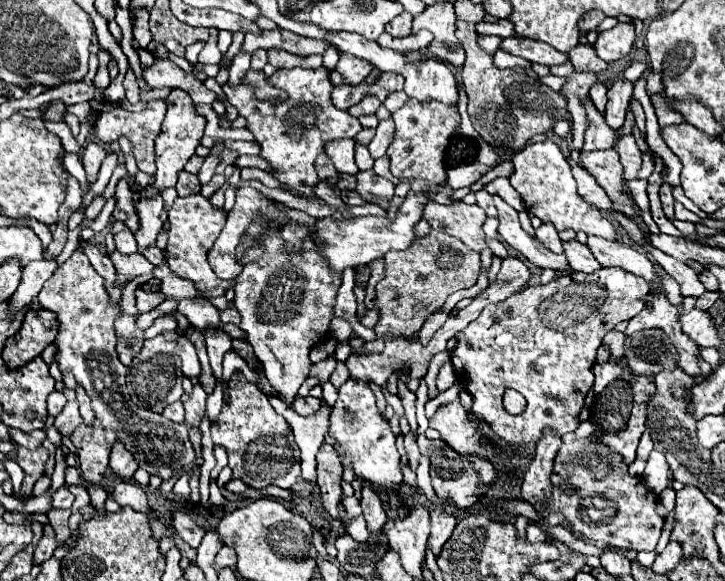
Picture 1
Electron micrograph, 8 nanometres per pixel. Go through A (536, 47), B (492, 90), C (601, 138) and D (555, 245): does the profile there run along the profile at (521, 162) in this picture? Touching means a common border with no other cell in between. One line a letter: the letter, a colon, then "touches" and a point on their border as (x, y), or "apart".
A: apart
B: touches (520, 149)
C: apart
D: touches (552, 224)

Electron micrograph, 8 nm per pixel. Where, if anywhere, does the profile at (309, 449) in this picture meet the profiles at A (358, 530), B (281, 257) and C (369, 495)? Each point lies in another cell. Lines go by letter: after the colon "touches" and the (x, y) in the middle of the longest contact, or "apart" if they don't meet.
A: apart
B: touches (282, 401)
C: apart

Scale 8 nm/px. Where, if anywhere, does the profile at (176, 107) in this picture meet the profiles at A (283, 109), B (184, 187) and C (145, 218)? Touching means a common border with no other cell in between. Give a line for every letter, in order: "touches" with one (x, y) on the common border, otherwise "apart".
A: apart
B: touches (177, 178)
C: touches (150, 197)

